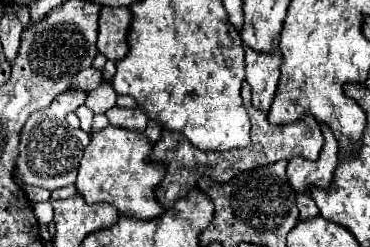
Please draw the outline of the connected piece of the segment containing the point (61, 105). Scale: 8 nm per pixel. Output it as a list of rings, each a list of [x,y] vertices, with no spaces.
[[[69,89],[61,95],[57,95],[57,99],[53,99],[53,103],[47,109],[35,111],[27,119],[27,123],[20,133],[17,158],[18,172],[25,185],[35,185],[35,187],[43,187],[47,191],[55,191],[55,189],[75,183],[81,155],[83,155],[85,147],[89,145],[89,135],[81,129],[69,127],[65,121],[65,115],[75,111],[77,107],[81,107],[85,103],[85,99],[87,99],[87,91]]]

